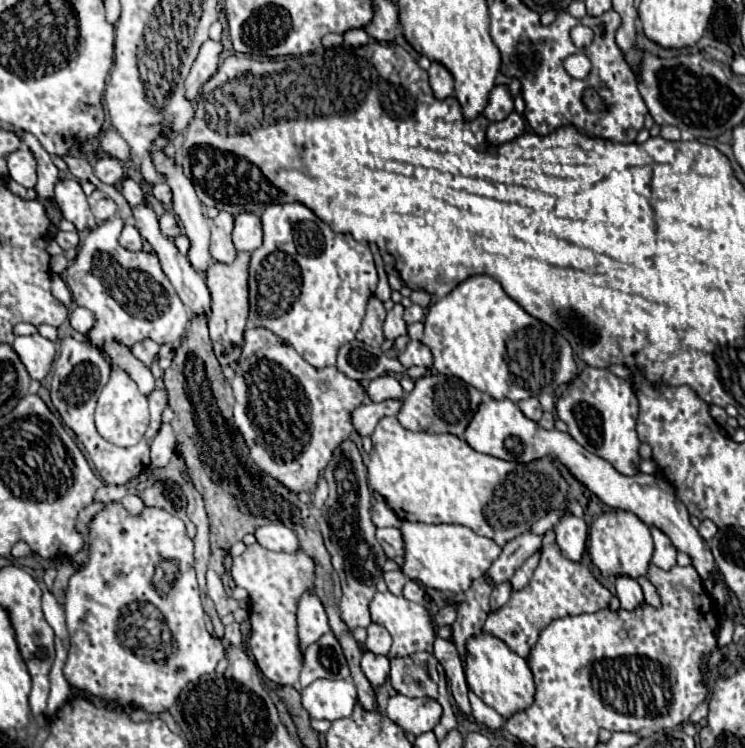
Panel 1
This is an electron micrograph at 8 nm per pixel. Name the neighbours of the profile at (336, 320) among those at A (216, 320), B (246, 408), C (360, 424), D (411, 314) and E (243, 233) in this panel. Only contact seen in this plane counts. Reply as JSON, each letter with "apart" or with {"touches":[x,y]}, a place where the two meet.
{"A":{"touches":[248,291]},"B":{"touches":[291,346]},"C":"apart","D":"apart","E":{"touches":[262,234]}}

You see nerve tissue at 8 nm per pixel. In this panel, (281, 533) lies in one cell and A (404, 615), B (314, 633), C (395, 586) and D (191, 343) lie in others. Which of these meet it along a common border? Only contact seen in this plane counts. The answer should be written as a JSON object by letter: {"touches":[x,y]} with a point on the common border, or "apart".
{"A":"apart","B":"apart","C":"apart","D":{"touches":[283,524]}}

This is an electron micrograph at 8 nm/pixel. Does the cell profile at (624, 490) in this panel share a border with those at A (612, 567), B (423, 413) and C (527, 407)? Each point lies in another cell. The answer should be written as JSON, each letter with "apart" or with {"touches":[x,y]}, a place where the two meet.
{"A":{"touches":[633,514]},"B":{"touches":[471,417]},"C":{"touches":[524,414]}}

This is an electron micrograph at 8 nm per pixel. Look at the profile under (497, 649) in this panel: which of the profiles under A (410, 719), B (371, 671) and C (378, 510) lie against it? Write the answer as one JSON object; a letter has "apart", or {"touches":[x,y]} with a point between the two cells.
{"A":"apart","B":"apart","C":"apart"}

